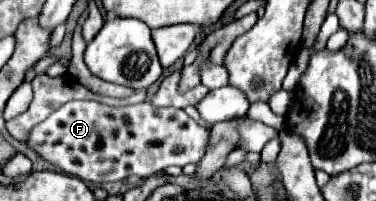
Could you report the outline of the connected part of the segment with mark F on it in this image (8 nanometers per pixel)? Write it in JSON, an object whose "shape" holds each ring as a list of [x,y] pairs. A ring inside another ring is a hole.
{"shape":[[[69,101],[57,111],[53,111],[53,115],[49,115],[43,123],[39,123],[31,131],[27,145],[33,147],[33,151],[41,159],[57,165],[61,171],[69,175],[75,175],[91,183],[107,183],[107,181],[121,181],[129,175],[145,179],[157,171],[163,171],[169,165],[183,167],[187,163],[197,163],[205,153],[207,137],[209,131],[197,125],[183,109],[175,107],[159,109],[153,107],[149,101],[125,107],[111,107],[97,101]]]}

